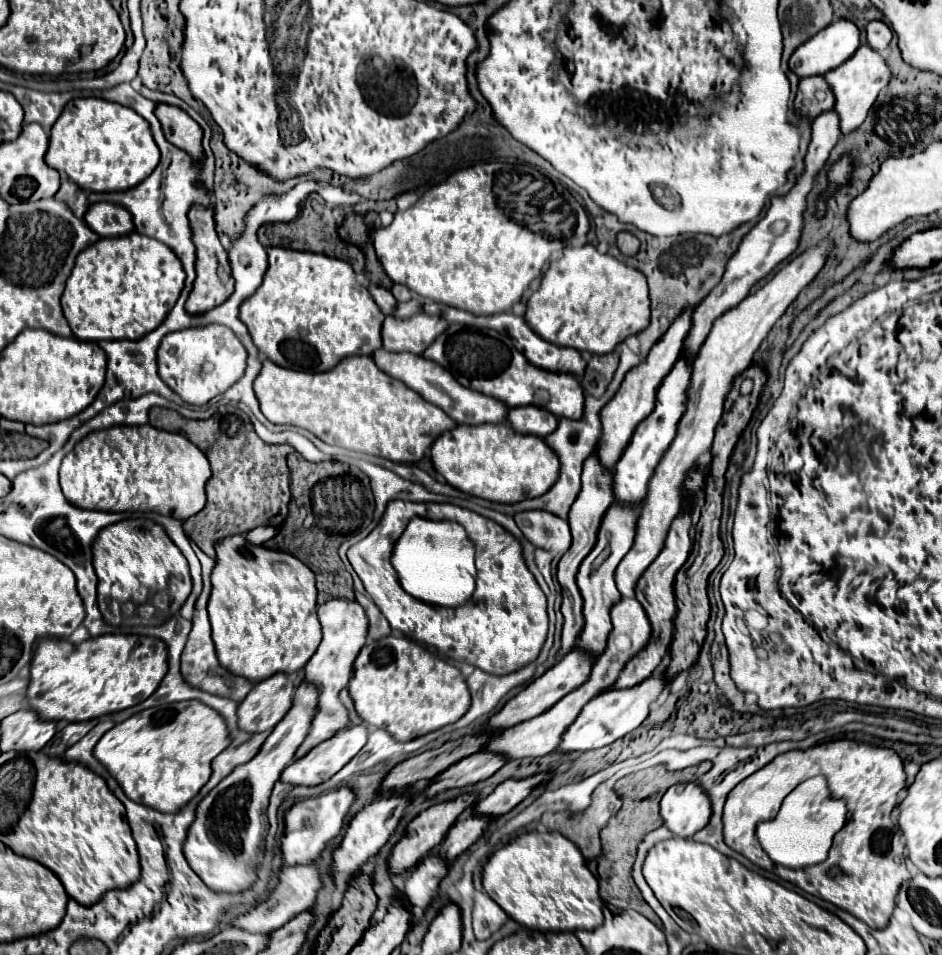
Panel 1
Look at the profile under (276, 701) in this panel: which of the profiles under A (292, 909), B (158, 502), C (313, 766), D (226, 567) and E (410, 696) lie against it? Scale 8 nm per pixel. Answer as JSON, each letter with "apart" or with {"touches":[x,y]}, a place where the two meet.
{"A":"apart","B":"apart","C":"apart","D":{"touches":[272,675]},"E":"apart"}

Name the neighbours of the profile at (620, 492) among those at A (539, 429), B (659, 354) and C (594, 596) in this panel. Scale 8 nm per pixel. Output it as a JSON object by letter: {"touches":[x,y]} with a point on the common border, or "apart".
{"A":"apart","B":{"touches":[650,411]},"C":{"touches":[626,505]}}

